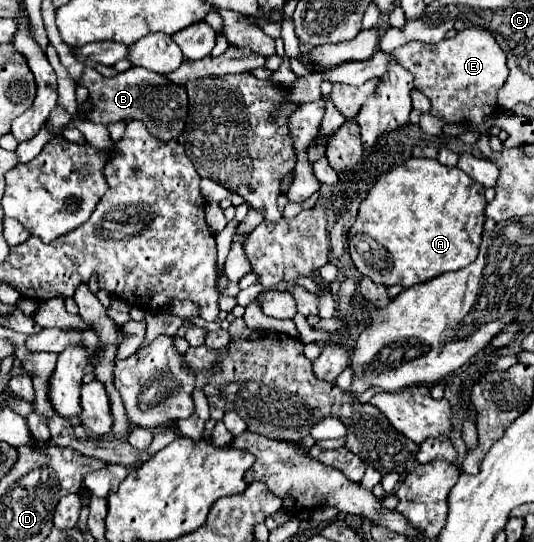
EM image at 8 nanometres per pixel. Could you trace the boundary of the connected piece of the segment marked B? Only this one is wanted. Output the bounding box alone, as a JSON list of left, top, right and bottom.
[80,66,188,140]

